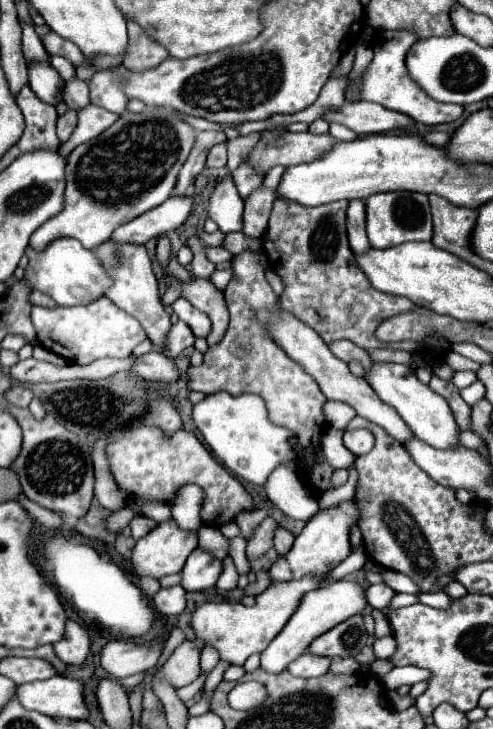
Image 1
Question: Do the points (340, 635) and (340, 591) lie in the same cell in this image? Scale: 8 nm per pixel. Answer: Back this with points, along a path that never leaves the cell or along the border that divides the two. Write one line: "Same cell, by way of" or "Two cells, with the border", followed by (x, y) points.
Two cells, with the border (307, 650), (314, 639), (323, 635), (332, 627), (339, 625), (342, 621), (350, 619), (354, 615), (364, 614)

